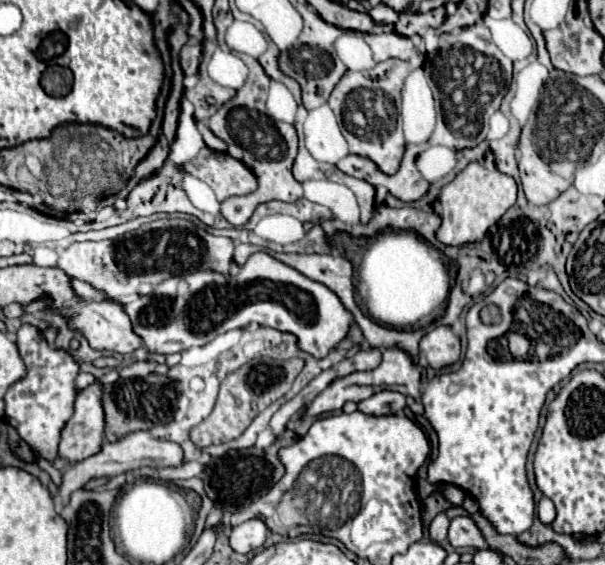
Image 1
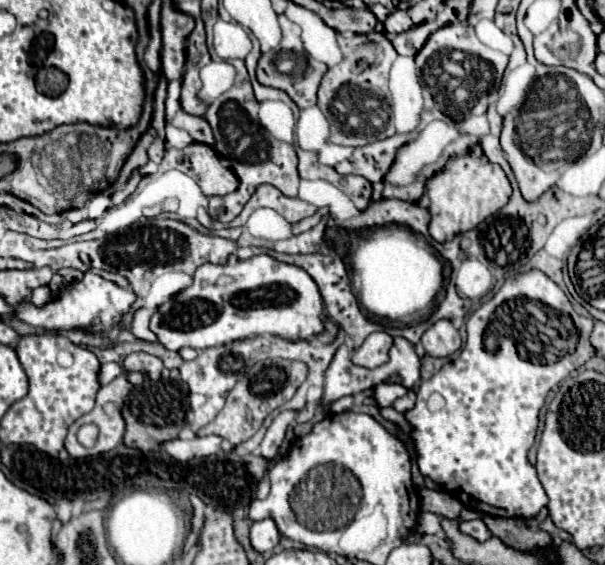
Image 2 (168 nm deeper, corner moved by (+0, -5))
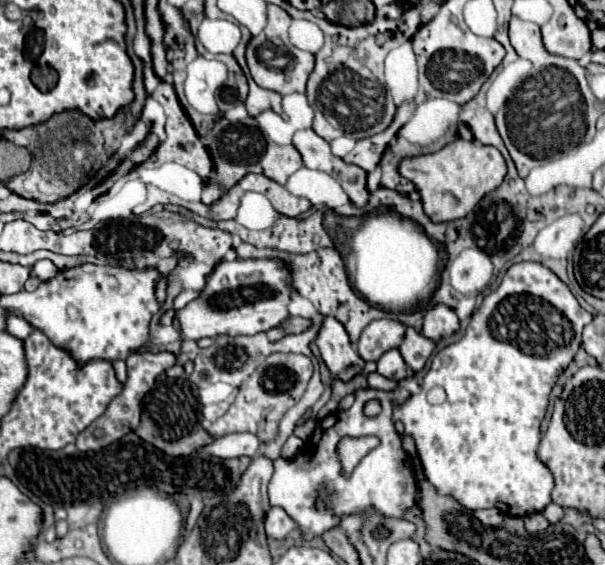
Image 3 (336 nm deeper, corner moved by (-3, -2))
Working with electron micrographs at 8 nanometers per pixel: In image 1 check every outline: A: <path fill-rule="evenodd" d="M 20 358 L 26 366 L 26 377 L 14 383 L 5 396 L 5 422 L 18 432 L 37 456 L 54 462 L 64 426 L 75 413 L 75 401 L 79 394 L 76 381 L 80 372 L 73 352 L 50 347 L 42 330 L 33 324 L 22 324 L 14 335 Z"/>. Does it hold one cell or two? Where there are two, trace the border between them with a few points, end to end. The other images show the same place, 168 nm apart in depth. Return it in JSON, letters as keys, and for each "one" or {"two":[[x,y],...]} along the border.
{"A":"one"}

